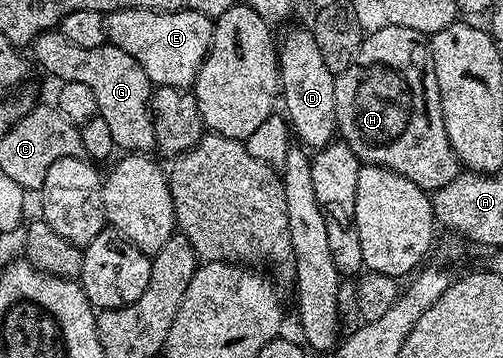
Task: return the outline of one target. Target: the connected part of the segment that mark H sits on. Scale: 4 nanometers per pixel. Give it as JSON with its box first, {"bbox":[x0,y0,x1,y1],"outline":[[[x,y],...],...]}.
{"bbox":[335,23,459,194],"outline":[[[382,23],[381,28],[377,28],[373,33],[366,35],[359,46],[359,54],[355,54],[355,62],[347,66],[347,70],[336,73],[335,76],[335,118],[337,119],[337,130],[340,139],[348,145],[362,165],[374,164],[380,168],[391,170],[395,174],[403,174],[415,182],[424,192],[430,194],[438,188],[447,186],[447,182],[454,180],[459,171],[459,161],[455,150],[451,150],[451,142],[447,138],[447,130],[443,126],[443,110],[441,109],[441,95],[439,86],[435,78],[435,66],[433,65],[433,55],[427,43],[426,33],[419,30],[407,30],[407,26],[395,26],[394,24]]]}

